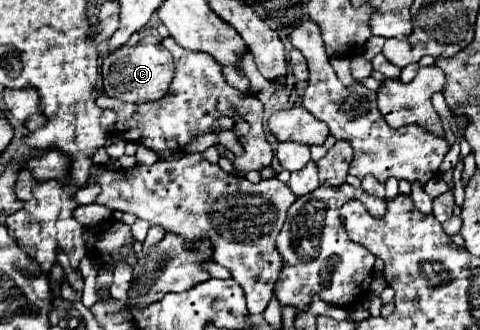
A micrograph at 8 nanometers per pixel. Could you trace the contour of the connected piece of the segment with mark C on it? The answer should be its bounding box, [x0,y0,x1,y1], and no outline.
[102,35,174,103]

